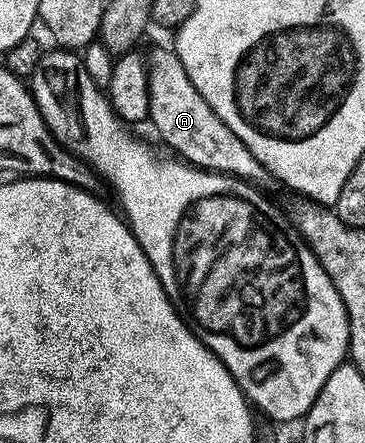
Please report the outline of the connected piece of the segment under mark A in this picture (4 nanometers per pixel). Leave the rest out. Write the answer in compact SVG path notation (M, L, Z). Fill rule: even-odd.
M173 48L149 55L148 77L150 80L149 121L154 121L158 134L171 146L179 159L185 160L199 170L213 170L215 174L232 174L251 184L271 181L272 175L256 160L256 156L235 136L232 128L220 120L220 116L200 96L196 84L188 76L184 64L180 64L178 51Z

